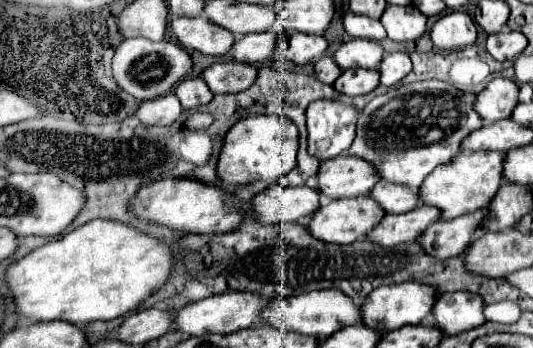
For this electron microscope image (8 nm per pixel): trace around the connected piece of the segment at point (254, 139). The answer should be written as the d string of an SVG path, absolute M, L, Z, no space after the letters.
M279 115L247 117L227 131L217 161L217 175L221 181L235 185L247 185L253 181L273 185L297 165L295 155L297 155L297 139L295 137L291 139L289 127L283 125Z

